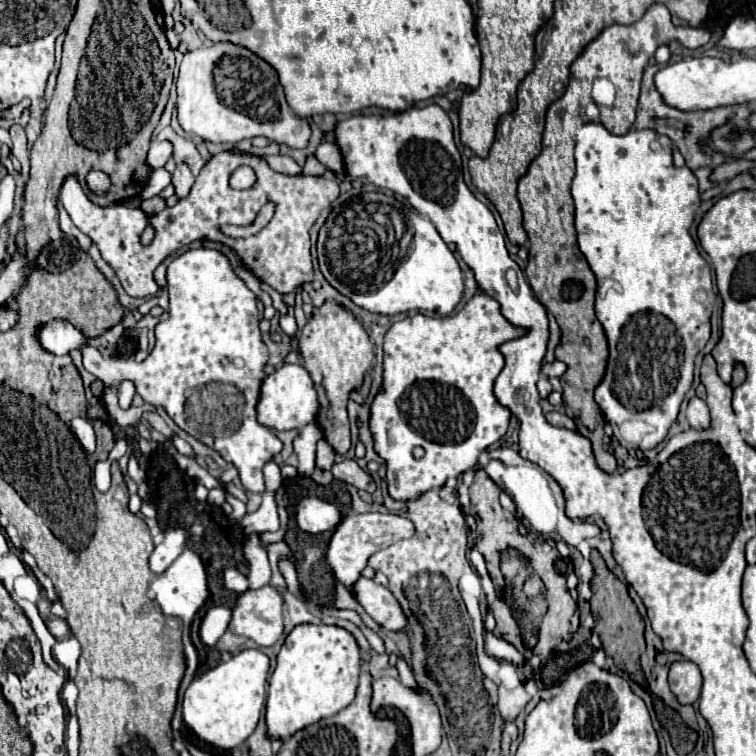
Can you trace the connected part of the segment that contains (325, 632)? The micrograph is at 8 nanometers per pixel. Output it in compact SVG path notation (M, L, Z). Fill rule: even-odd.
M297 625L277 655L277 667L269 679L267 731L271 737L289 739L295 731L345 709L357 691L361 673L361 649L355 637L337 625Z

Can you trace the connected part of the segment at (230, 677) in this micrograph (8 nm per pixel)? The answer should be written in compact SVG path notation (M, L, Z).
M245 649L191 681L183 697L183 723L191 733L215 749L235 749L255 731L265 705L265 681L269 657L261 649Z

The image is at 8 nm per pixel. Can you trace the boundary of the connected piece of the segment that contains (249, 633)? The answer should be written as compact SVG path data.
M263 585L261 589L247 589L237 595L235 607L231 609L229 631L241 637L253 639L259 647L271 647L283 635L283 597L281 593L271 587Z

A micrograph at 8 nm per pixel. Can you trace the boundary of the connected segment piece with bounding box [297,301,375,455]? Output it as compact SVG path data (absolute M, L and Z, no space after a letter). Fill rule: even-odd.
M325 301L311 315L297 341L303 357L303 367L311 373L311 379L319 395L321 407L319 407L317 423L321 425L323 435L329 441L329 445L335 449L335 453L345 455L351 447L349 419L347 419L349 391L361 387L363 375L373 363L375 347L363 325L357 321L357 317L351 315L343 305L337 305L333 301Z

